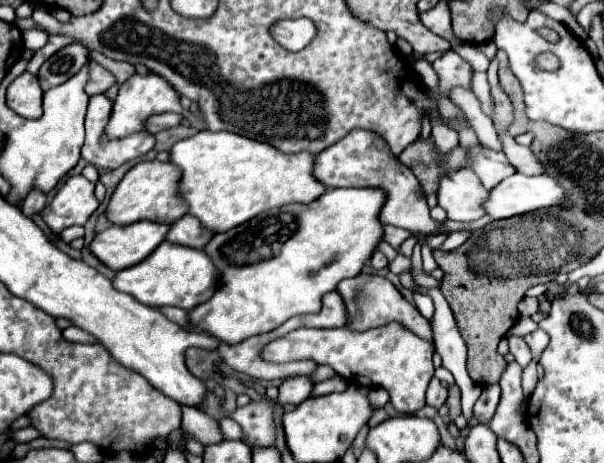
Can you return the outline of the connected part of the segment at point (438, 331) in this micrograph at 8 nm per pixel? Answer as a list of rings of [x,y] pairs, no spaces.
[[[420,289],[420,291],[434,299],[436,313],[434,313],[434,319],[430,321],[432,331],[434,331],[434,347],[442,357],[442,367],[448,369],[454,375],[456,385],[462,391],[462,415],[466,419],[470,419],[472,417],[472,407],[474,407],[476,399],[480,397],[482,387],[474,385],[474,381],[470,379],[470,375],[466,371],[466,345],[464,345],[464,339],[462,339],[462,335],[456,327],[452,309],[446,303],[442,291],[440,289]]]

